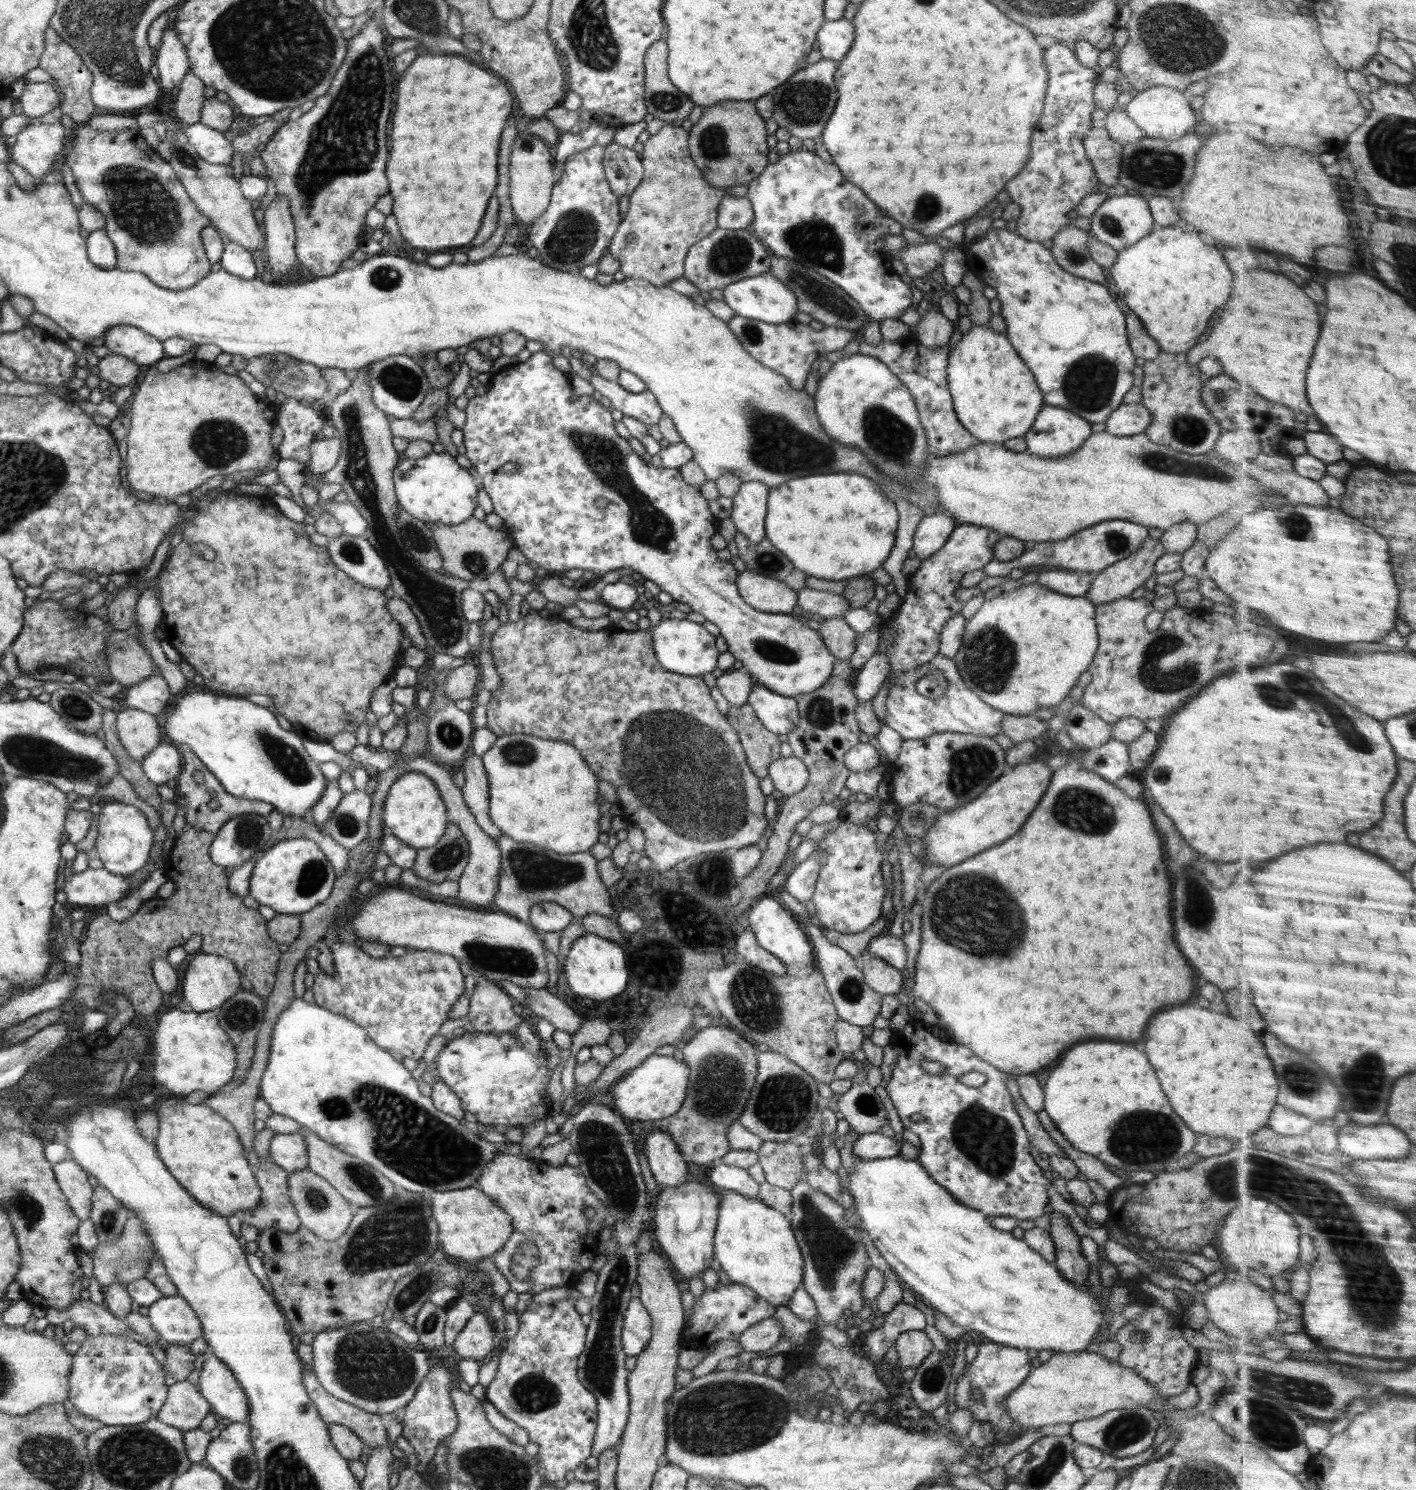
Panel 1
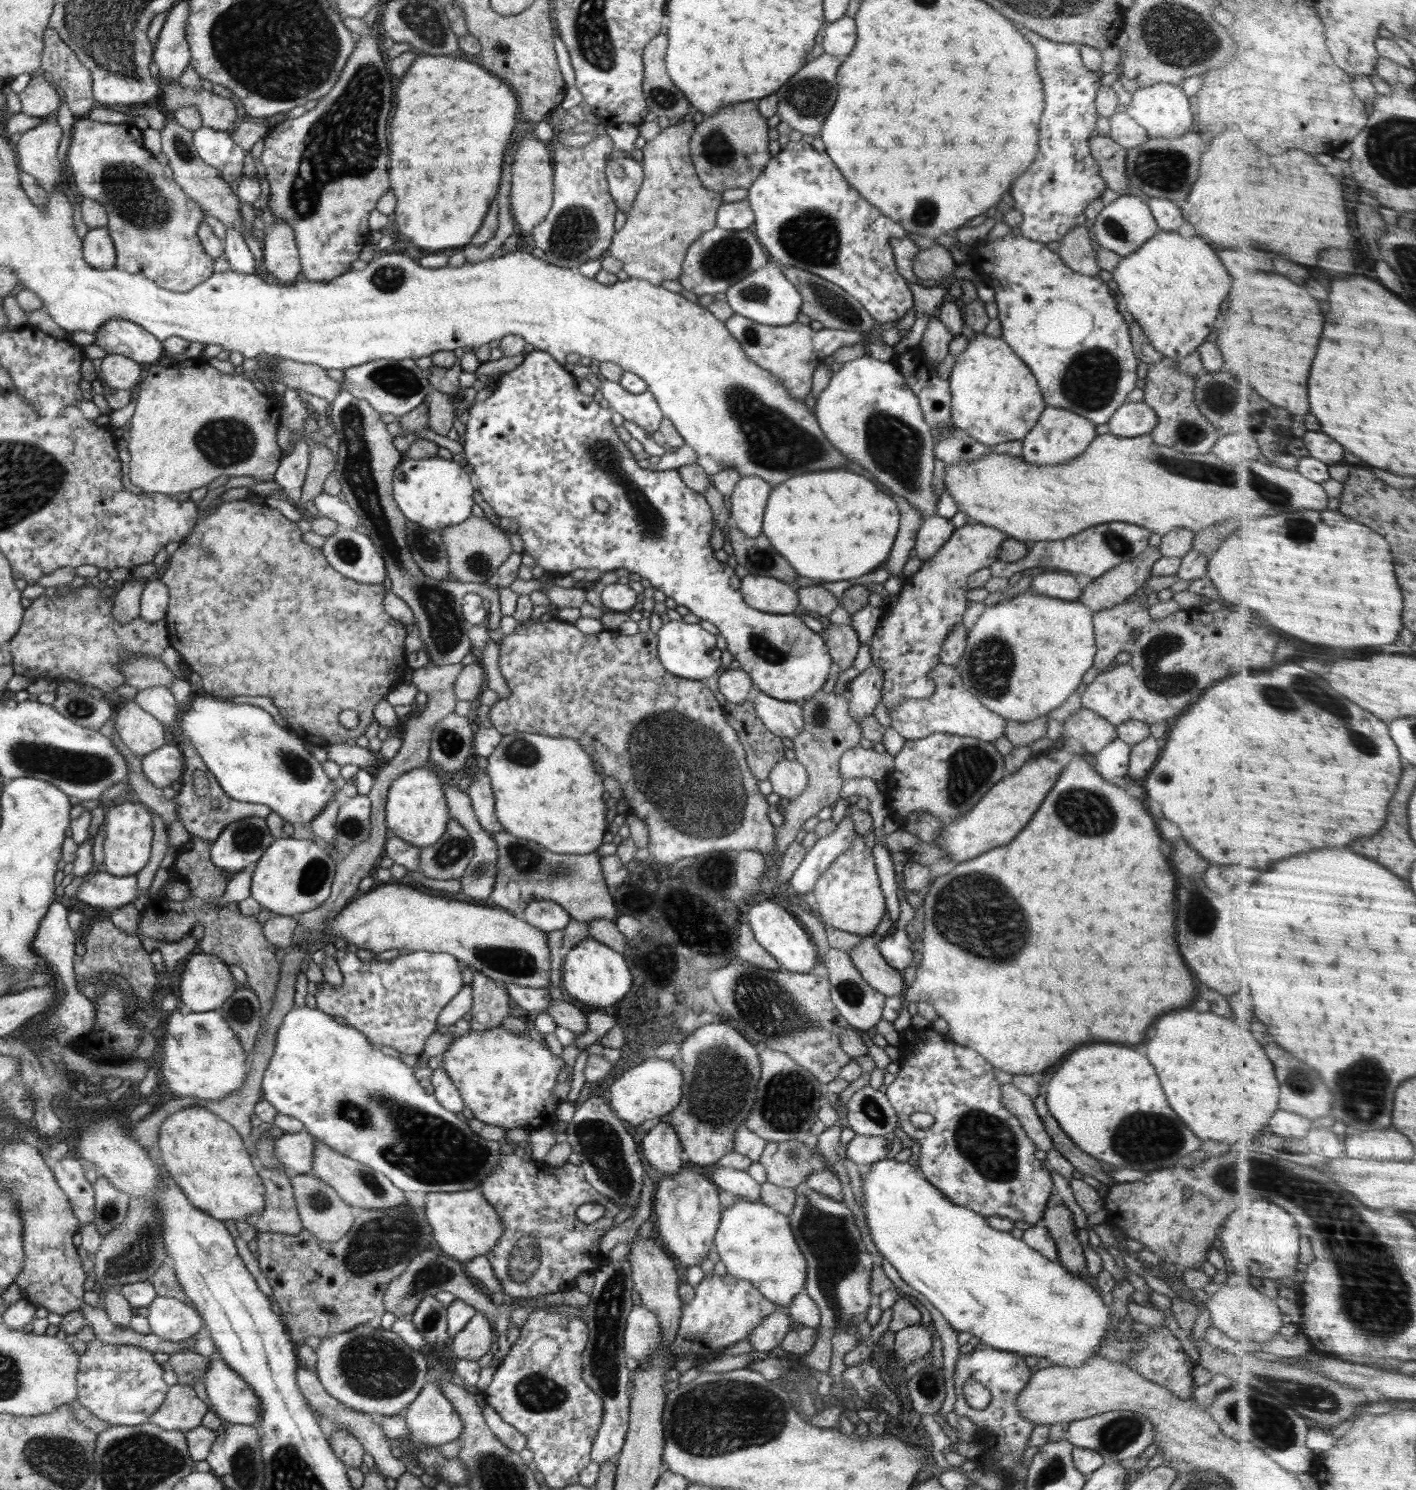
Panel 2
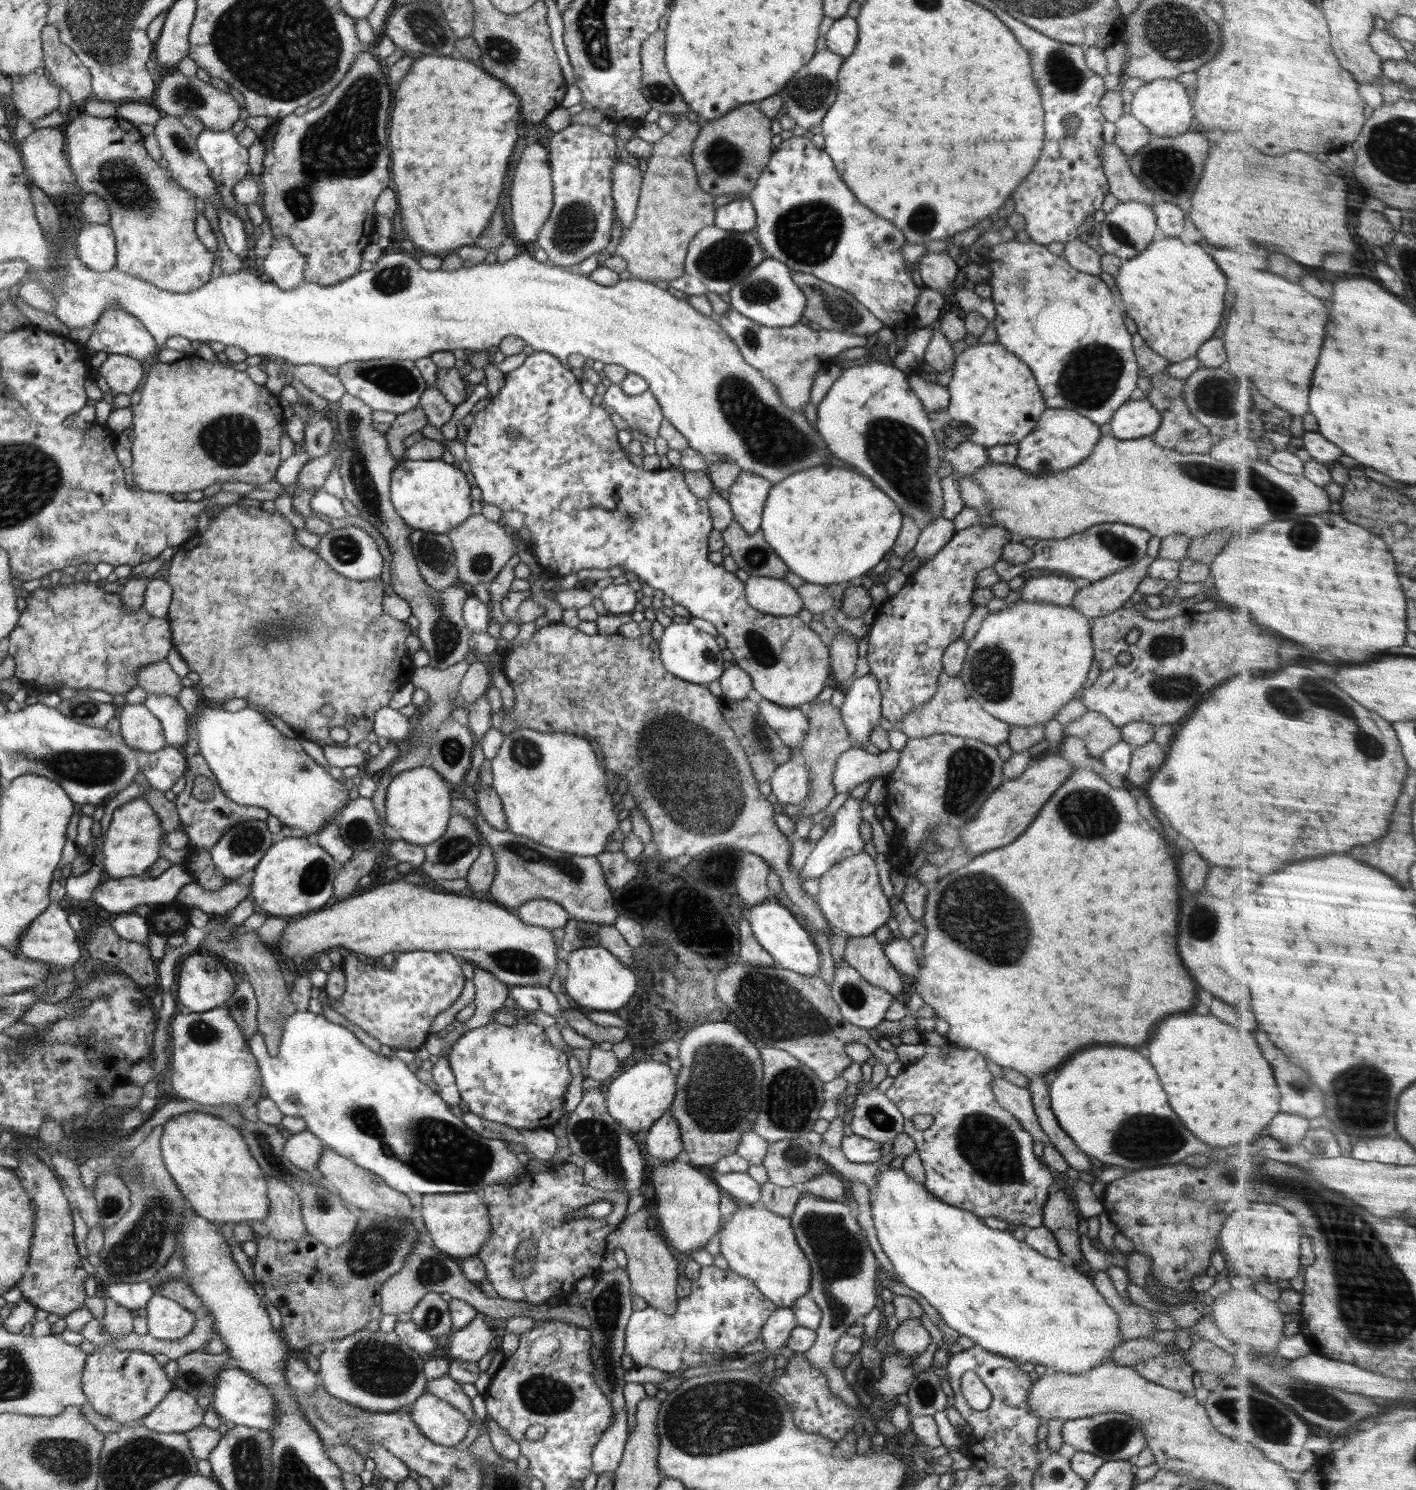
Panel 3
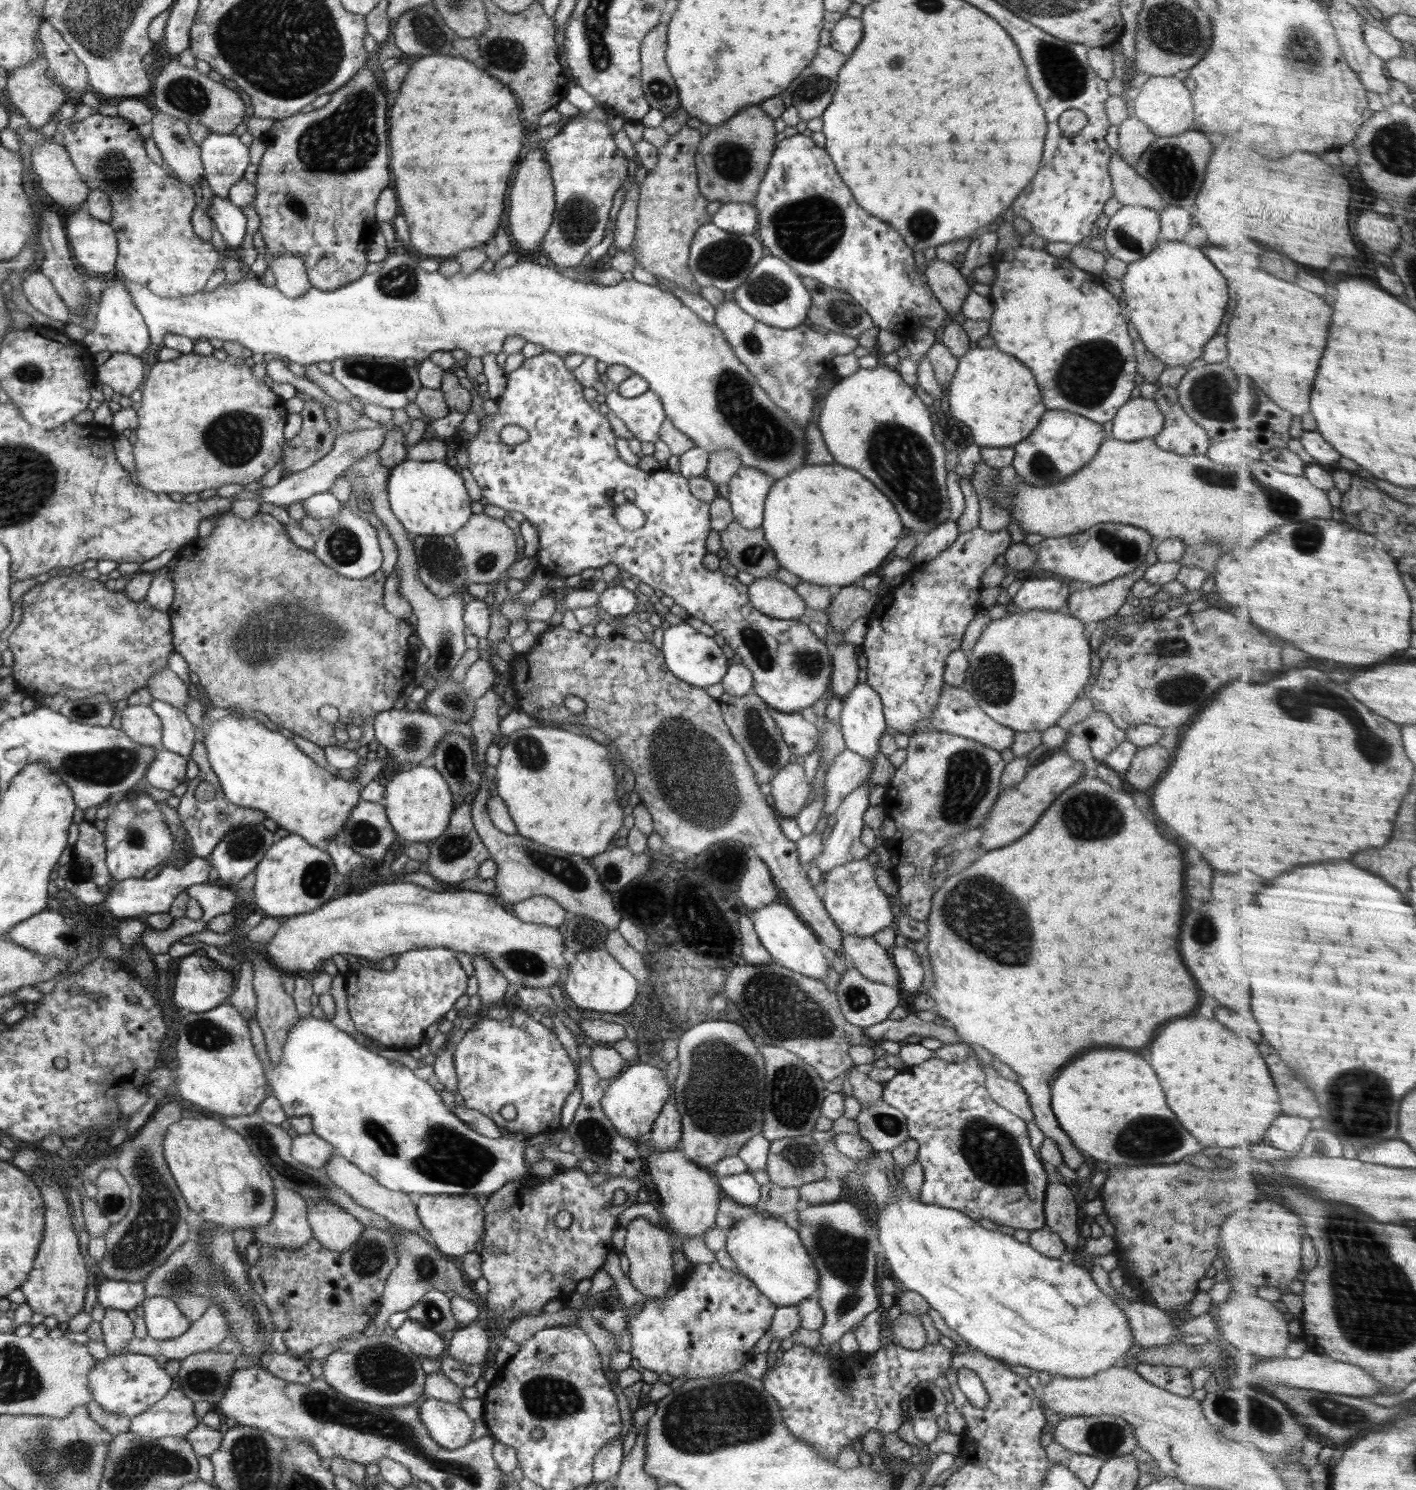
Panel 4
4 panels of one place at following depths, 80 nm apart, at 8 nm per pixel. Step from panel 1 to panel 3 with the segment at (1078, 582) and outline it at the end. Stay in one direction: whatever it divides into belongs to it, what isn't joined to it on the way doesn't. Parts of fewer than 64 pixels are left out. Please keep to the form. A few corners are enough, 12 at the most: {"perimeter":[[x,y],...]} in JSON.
{"perimeter":[[1056,575],[1026,580],[1020,599],[1071,606],[1074,578]]}

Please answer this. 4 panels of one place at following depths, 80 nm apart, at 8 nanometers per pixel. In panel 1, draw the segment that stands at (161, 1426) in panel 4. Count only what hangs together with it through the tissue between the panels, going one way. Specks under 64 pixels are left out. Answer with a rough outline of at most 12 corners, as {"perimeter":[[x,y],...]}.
{"perimeter":[[169,1387],[155,1418],[184,1432],[211,1413],[197,1387]]}

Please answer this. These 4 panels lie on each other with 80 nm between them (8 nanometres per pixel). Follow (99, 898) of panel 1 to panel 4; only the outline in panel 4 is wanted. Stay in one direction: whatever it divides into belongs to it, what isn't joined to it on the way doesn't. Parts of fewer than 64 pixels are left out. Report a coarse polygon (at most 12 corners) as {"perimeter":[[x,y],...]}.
{"perimeter":[[196,856],[166,865],[152,879],[106,888],[102,903],[119,920],[168,913],[176,896],[208,882]]}

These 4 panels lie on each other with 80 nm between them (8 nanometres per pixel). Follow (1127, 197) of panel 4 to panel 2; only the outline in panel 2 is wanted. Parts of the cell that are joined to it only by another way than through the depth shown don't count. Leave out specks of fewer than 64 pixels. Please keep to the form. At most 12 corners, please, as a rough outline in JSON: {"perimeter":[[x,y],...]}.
{"perimeter":[[1109,135],[1089,140],[1105,188],[1130,195],[1127,149]]}

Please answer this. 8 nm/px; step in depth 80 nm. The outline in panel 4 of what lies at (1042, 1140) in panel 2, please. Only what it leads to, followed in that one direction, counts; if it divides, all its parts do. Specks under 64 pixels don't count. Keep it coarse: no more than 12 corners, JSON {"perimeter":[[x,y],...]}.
{"perimeter":[[983,1064],[985,1087],[992,1100],[1033,1121],[1027,1092],[1016,1081]]}

